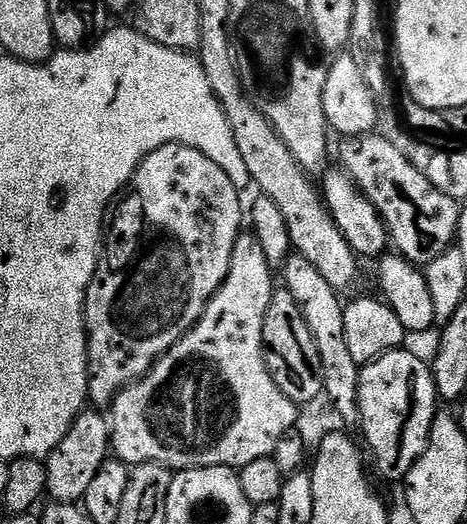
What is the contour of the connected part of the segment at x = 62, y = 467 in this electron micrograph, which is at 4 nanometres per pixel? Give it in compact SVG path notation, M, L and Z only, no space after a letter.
M85 409L75 419L75 424L69 429L65 441L53 449L53 453L47 456L47 495L56 503L78 504L83 498L85 489L89 489L93 477L97 477L97 469L107 462L109 458L109 448L111 446L111 429L109 419L106 414L95 409Z

